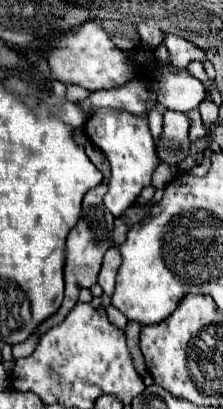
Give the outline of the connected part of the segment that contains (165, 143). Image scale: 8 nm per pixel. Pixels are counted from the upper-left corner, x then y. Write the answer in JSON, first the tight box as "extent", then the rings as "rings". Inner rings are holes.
{"extent":[155,112,189,166],"rings":[[[165,112],[163,134],[155,142],[157,156],[167,166],[179,166],[189,154],[189,118],[183,112]]]}

